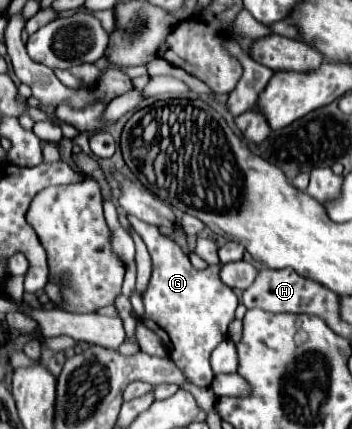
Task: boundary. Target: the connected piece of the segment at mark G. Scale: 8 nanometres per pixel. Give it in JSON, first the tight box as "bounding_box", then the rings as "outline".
{"bounding_box":[127,214,239,388],"outline":[[[131,214],[127,216],[127,220],[141,236],[153,258],[151,282],[143,296],[143,322],[163,340],[173,362],[179,362],[179,368],[187,370],[184,371],[187,379],[198,387],[209,388],[213,380],[209,356],[215,346],[227,336],[227,328],[233,322],[233,314],[239,300],[235,292],[217,278],[219,266],[195,270],[187,254],[171,238],[163,236],[157,226],[145,224]]]}

